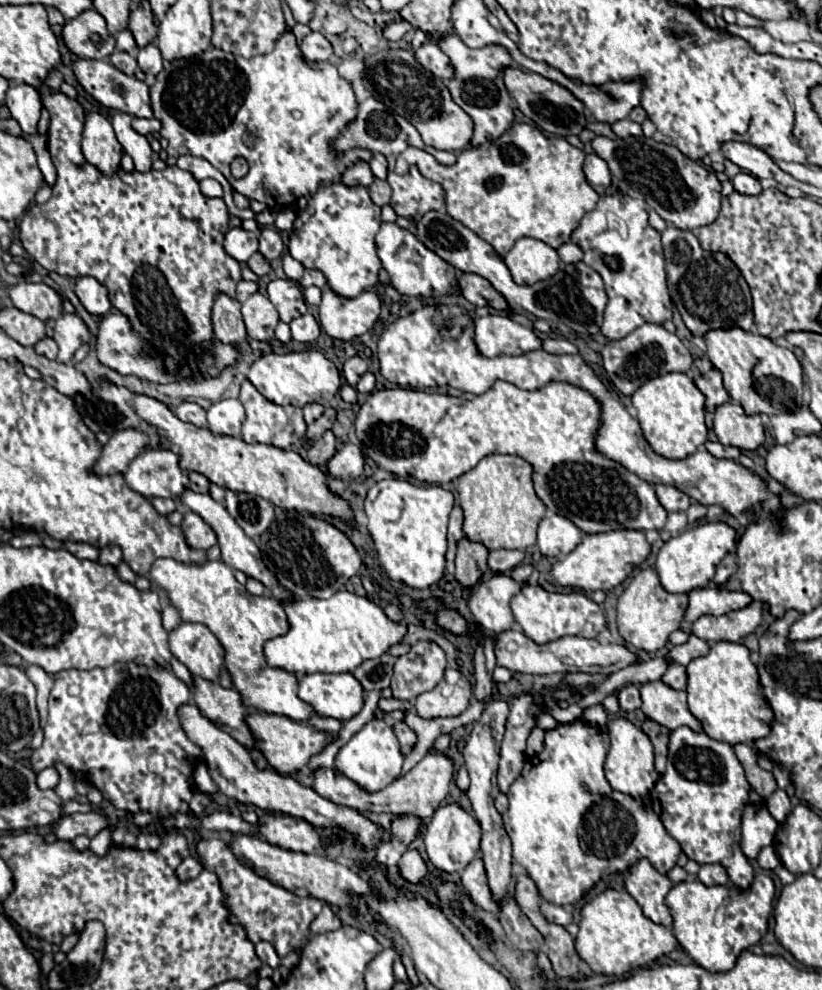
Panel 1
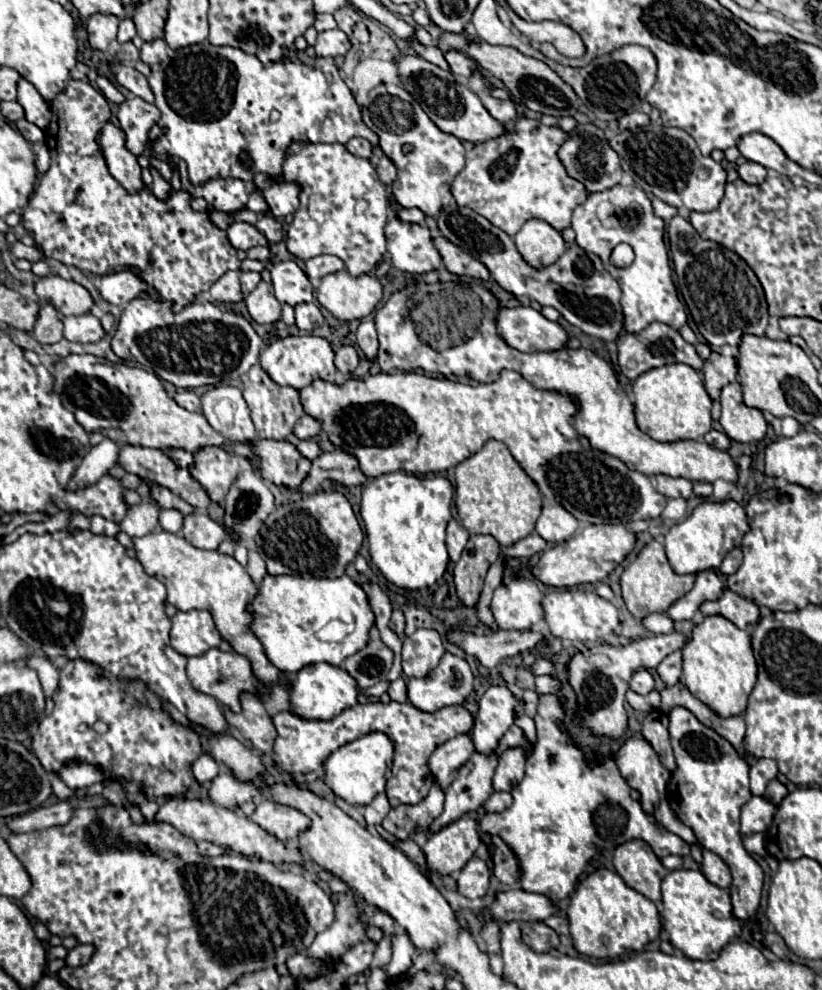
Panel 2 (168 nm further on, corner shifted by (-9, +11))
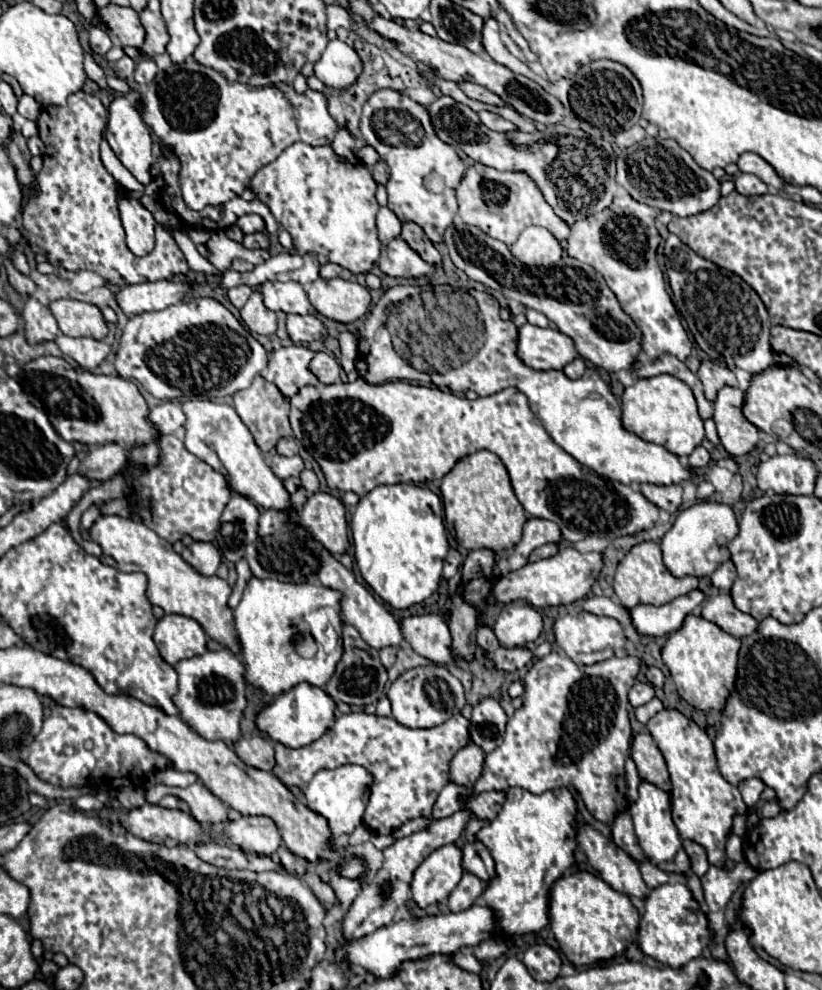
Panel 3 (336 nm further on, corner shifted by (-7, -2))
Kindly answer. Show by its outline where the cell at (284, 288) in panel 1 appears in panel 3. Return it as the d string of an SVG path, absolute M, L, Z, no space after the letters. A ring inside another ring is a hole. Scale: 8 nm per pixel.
M266 281L262 283L262 295L264 295L264 305L272 311L284 311L296 315L306 315L312 311L306 291L296 281L286 281L286 283Z

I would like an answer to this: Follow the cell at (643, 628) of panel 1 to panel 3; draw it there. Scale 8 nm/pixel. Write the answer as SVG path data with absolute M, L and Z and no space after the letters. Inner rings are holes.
M642 541L634 545L626 557L618 563L616 573L614 573L614 591L620 599L620 603L628 609L640 605L640 603L650 603L650 605L664 605L672 601L674 597L686 595L688 591L698 587L696 577L674 577L666 565L662 563L662 553L660 545L654 541Z

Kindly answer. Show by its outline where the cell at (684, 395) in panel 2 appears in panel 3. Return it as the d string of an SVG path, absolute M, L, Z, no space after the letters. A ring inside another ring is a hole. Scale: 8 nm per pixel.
M670 375L638 379L634 385L624 389L622 425L626 431L638 435L644 441L662 445L678 457L688 457L704 439L704 423L698 415L692 391L682 381Z

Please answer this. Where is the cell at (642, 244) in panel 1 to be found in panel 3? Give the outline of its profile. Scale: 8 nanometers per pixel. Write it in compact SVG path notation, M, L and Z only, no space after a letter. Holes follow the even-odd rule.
M630 195L616 197L608 209L572 225L566 251L570 257L592 265L604 277L622 309L640 325L644 333L642 351L650 359L670 353L684 361L690 355L692 345L670 295L666 293L664 275L656 263L656 249L660 245L656 215L658 211L654 207L634 201Z

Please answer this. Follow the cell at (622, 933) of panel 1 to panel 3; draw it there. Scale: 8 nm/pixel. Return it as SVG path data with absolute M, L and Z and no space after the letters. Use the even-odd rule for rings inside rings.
M576 871L556 879L548 897L550 929L558 941L560 951L566 949L566 959L576 965L594 965L622 955L636 939L640 913L630 903L628 895L614 891L608 883L588 871Z

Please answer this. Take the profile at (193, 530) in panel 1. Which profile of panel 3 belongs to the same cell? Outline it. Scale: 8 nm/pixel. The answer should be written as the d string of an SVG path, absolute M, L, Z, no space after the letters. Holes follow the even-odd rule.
M200 541L192 543L190 547L184 547L182 559L188 565L192 565L198 573L202 573L206 577L214 575L218 565L220 565L220 561L222 561L218 549L212 543L200 543Z

